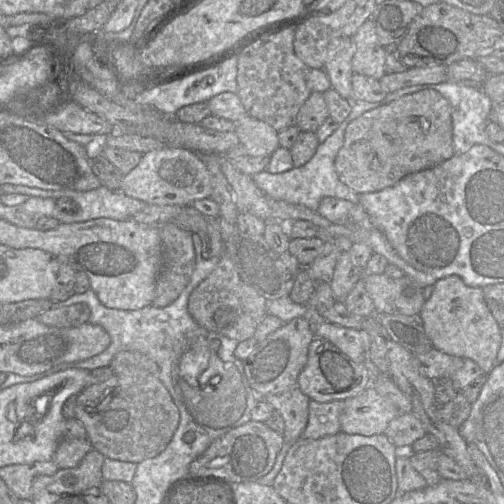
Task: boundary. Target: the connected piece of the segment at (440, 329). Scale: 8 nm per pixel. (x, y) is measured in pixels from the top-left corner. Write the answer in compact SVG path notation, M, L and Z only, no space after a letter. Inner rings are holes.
M457 275L437 280L432 295L425 301L419 315L435 349L451 356L473 360L485 375L495 367L501 332L485 302L482 288L467 286Z

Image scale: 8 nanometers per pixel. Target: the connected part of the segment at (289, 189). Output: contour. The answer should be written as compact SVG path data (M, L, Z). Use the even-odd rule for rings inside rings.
M350 100L351 112L347 118L341 122L338 128L317 147L314 156L306 164L300 167L293 167L292 169L272 174L267 170L263 170L252 177L254 183L262 190L262 192L269 198L278 201L285 201L293 204L303 205L311 210L316 211L321 200L325 197L334 197L348 200L354 204L359 203L359 194L350 189L347 185L340 181L335 170L336 156L343 146L344 134L347 125L355 118L362 115L364 112L375 109L384 105L379 102L367 102L361 100Z

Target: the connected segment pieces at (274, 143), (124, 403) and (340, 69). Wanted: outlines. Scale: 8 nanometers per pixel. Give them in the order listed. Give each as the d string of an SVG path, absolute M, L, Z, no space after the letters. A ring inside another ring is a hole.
M247 115L234 123L240 143L252 157L271 156L280 146L278 132L266 122Z
M120 351L109 365L112 375L104 382L91 384L77 395L75 418L87 432L93 449L102 453L105 458L124 462L140 463L160 454L171 441L180 420L180 414L169 391L160 379L160 369L155 361L139 351ZM101 404L101 410L96 407Z
M338 37L330 41L324 71L329 77L331 88L341 97L351 99L352 58L354 42L352 37Z

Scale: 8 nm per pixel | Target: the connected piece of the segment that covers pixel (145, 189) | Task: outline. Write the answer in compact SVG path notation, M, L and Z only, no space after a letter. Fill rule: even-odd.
M165 146L143 154L139 164L123 176L120 191L147 204L191 206L194 201L211 196L212 178L201 155L184 147Z

